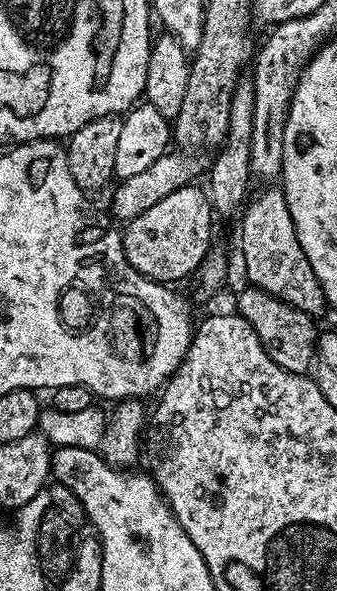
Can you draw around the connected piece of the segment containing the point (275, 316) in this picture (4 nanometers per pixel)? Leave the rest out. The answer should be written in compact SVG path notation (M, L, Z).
M252 284L237 298L236 313L247 320L259 336L261 343L277 364L293 374L305 374L313 365L313 352L317 345L319 327L316 326L314 315L303 312L266 290Z

